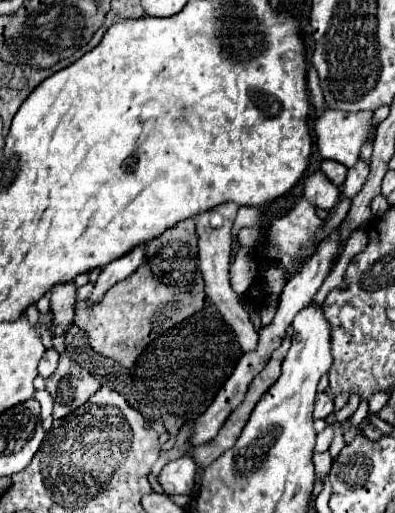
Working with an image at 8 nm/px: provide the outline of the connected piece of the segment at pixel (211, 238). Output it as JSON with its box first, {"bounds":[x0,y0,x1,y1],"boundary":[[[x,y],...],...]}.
{"bounds":[196,205,258,353],"boundary":[[[218,205],[216,209],[210,209],[210,211],[196,217],[196,231],[200,237],[198,239],[198,261],[200,261],[200,271],[204,275],[208,297],[212,299],[216,309],[222,313],[224,321],[232,327],[242,353],[250,353],[258,347],[258,333],[256,333],[240,297],[232,291],[230,281],[228,281],[228,263],[230,263],[230,255],[232,255],[230,229],[232,229],[232,223],[236,219],[236,213],[238,213],[236,205]]]}

